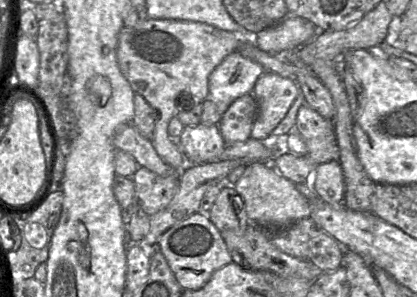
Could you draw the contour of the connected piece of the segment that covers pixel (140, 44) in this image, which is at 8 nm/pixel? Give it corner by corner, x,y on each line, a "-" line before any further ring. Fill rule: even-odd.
147,18
140,25
136,25
134,27
126,27
124,26
118,36
118,44
117,44
117,61
122,75
129,82
131,88
133,89
135,94
141,95
148,104
154,109
156,113
156,122
155,128
152,138
152,145
156,150
157,154
172,168
174,168
177,172
182,172
187,168
187,161
178,145
177,142
173,142
168,134
168,125
172,118
176,117
178,111
182,104
186,104
186,101
192,101
189,104
202,104
206,99
208,99
209,88
208,88
208,79
212,71
223,61
223,59
229,54
237,51
244,43
246,43
246,39
250,40
250,34
246,30
241,32
230,32
220,30
211,25
193,22
193,21
182,21
182,20
171,20
171,19
149,19

